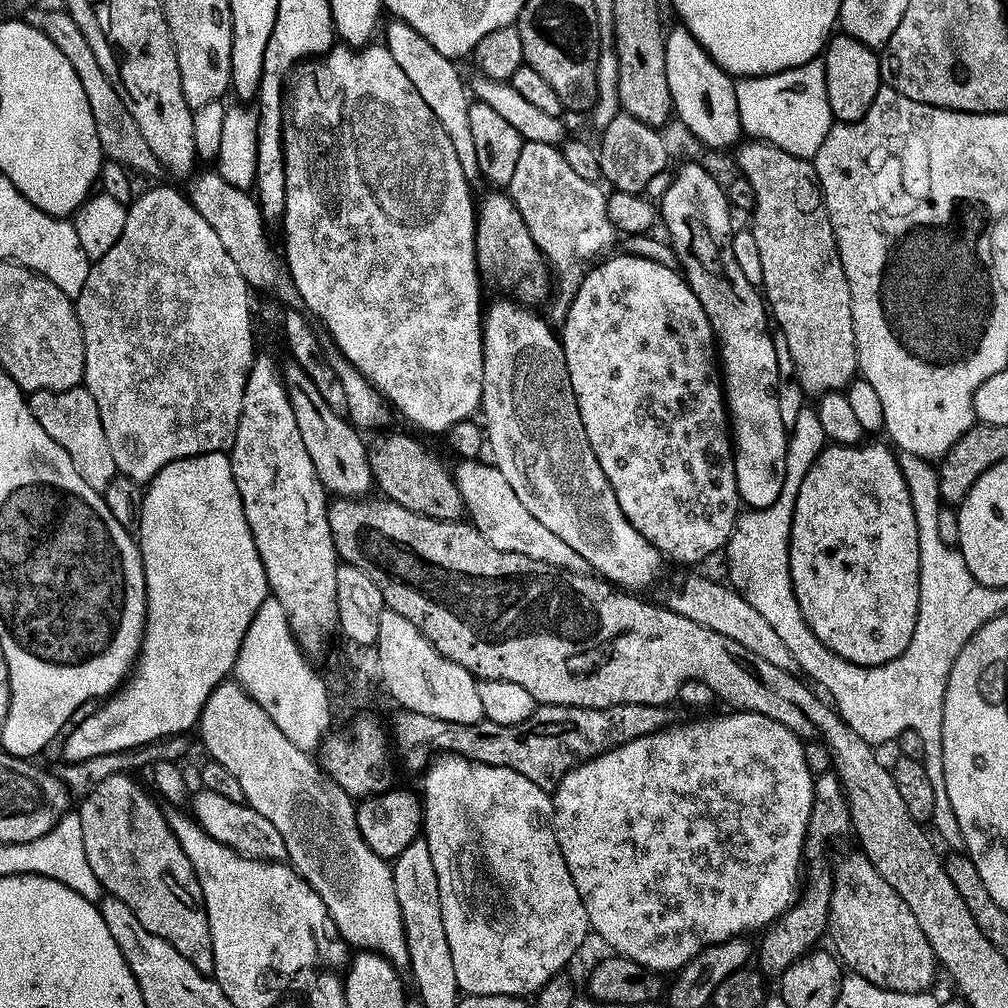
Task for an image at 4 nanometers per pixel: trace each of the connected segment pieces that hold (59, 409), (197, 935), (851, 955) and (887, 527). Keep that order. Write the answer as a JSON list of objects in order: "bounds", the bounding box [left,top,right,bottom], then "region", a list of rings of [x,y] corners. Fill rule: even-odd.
[{"bounds":[27,386,118,493],"region":[[[81,386],[70,390],[38,390],[27,397],[34,418],[38,418],[38,426],[70,454],[70,462],[74,462],[74,470],[86,478],[86,482],[96,492],[103,493],[118,475],[114,455],[106,438],[106,430],[102,426],[102,418],[98,414],[98,402]]]},{"bounds":[78,772,214,976],"region":[[[116,772],[113,776],[104,776],[84,796],[78,805],[82,818],[82,839],[85,846],[86,859],[97,876],[101,889],[107,895],[116,896],[150,930],[150,934],[158,934],[158,938],[169,940],[178,950],[182,958],[195,961],[196,969],[203,976],[214,973],[214,954],[210,948],[210,926],[208,915],[204,909],[202,890],[198,886],[198,878],[190,866],[190,858],[182,850],[178,838],[170,830],[157,797],[147,788],[144,789],[132,776],[123,776]]]},{"bounds":[827,850,938,992],"region":[[[853,850],[849,856],[835,861],[827,935],[830,940],[832,936],[831,947],[835,955],[847,967],[849,964],[852,967],[849,969],[855,975],[874,986],[888,992],[927,992],[933,987],[931,984],[936,980],[938,961],[926,934],[922,934],[922,926],[918,926],[918,918],[914,918],[910,906],[898,898],[898,890],[894,890],[894,886],[890,886],[890,882],[886,882],[878,870],[874,870],[872,863],[859,850]]]},{"bounds":[788,443,920,668],"region":[[[887,443],[868,444],[832,444],[823,452],[806,474],[801,489],[798,490],[796,505],[792,508],[792,536],[788,539],[788,565],[792,589],[796,595],[798,606],[802,610],[802,618],[810,626],[810,630],[834,654],[838,654],[851,664],[862,668],[873,668],[879,664],[898,658],[910,646],[910,638],[914,634],[916,615],[918,614],[918,594],[920,593],[920,563],[918,562],[918,526],[914,518],[914,506],[910,506],[910,481],[904,477],[900,464],[896,461],[897,453]]]}]

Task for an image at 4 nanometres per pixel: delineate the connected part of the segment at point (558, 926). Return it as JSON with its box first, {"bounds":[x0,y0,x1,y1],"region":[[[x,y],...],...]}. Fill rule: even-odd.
{"bounds":[422,754,590,997],"region":[[[444,754],[433,759],[427,765],[424,774],[422,832],[430,846],[430,858],[434,858],[434,874],[438,874],[438,898],[442,902],[442,926],[446,926],[446,942],[450,942],[450,958],[454,958],[454,978],[458,978],[461,993],[470,996],[531,997],[540,991],[540,987],[548,981],[550,976],[557,975],[563,969],[560,967],[583,946],[584,939],[590,936],[586,906],[582,906],[582,898],[578,898],[578,886],[574,886],[574,878],[570,878],[570,870],[566,866],[566,858],[562,858],[562,850],[556,841],[556,833],[546,823],[552,818],[552,797],[545,789],[534,786],[534,782],[530,782],[530,778],[522,778],[522,774],[518,774],[514,770],[476,764],[472,760],[451,754]]]}

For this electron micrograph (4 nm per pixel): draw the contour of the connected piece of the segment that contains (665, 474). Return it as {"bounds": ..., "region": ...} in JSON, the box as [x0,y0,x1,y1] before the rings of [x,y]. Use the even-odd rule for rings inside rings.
{"bounds":[562,254,742,564],"region":[[[616,254],[609,255],[609,260],[601,259],[595,266],[585,271],[580,281],[576,297],[562,325],[562,343],[566,370],[570,374],[570,386],[574,386],[574,394],[578,402],[578,410],[582,414],[582,426],[586,430],[586,438],[590,438],[590,446],[598,458],[598,466],[602,466],[602,474],[610,482],[614,490],[614,498],[618,498],[618,506],[622,514],[638,530],[638,534],[655,546],[661,557],[677,560],[680,564],[696,564],[716,551],[723,549],[742,512],[742,503],[735,480],[735,458],[733,456],[733,437],[730,435],[728,410],[724,403],[722,376],[718,371],[718,348],[714,343],[712,327],[706,318],[706,310],[702,310],[702,302],[690,290],[688,281],[677,270],[652,262],[649,258]]]}

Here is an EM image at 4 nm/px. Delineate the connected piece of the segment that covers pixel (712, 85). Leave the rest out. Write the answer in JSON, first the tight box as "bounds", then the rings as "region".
{"bounds":[664,27,742,149],"region":[[[669,27],[664,37],[666,82],[670,85],[675,119],[680,119],[688,127],[689,134],[694,139],[701,140],[706,147],[731,149],[742,136],[736,80],[712,61],[710,54],[694,38],[694,34],[690,34],[688,28],[675,27]]]}

